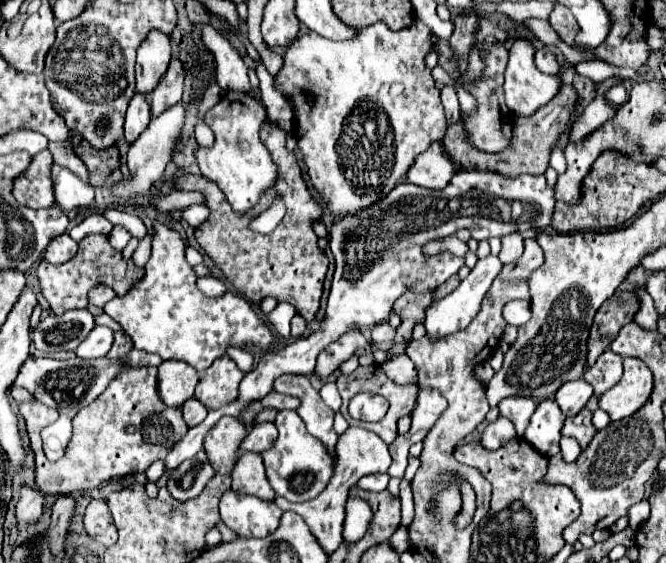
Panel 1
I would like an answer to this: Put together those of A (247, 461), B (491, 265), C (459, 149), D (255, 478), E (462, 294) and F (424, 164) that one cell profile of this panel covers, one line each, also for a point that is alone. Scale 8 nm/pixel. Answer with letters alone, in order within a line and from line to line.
A D
B E
C
F

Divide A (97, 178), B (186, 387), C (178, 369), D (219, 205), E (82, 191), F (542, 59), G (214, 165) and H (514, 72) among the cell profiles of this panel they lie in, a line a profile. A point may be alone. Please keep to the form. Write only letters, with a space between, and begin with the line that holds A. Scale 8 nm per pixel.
A
B C
D
E
F
G
H

